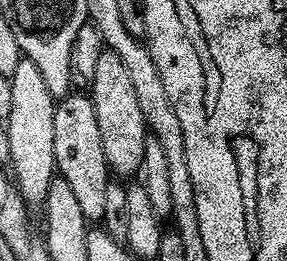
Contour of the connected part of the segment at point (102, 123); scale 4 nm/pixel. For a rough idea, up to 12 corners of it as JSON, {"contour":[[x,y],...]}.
{"contour":[[97,59],[89,96],[108,170],[143,167],[149,134],[129,70]]}

